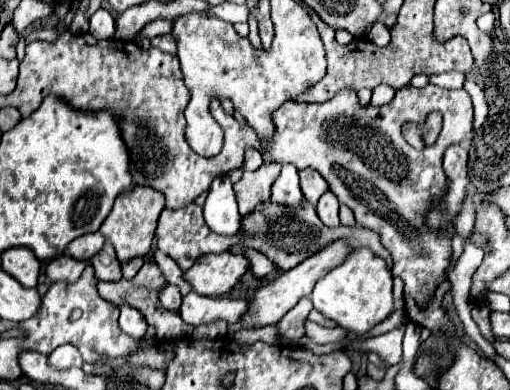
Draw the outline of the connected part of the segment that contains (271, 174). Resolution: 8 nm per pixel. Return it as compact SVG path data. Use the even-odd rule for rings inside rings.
M264 162L254 172L244 170L242 178L234 184L236 202L238 202L238 210L242 216L250 214L264 200L270 200L270 186L278 178L280 168L282 166L276 162Z

